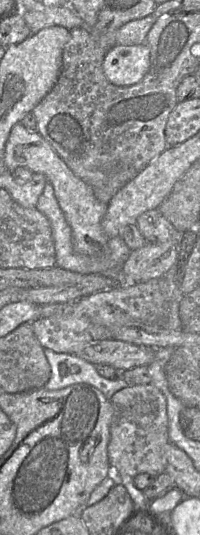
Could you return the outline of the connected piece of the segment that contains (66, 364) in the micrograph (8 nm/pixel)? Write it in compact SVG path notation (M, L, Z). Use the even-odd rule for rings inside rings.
M44 348L45 357L51 368L51 375L43 387L46 390L59 390L67 386L84 383L89 384L110 400L113 394L128 386L125 380L107 379L96 371L96 365L83 360L75 354L57 353Z

